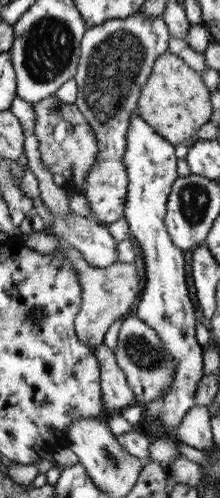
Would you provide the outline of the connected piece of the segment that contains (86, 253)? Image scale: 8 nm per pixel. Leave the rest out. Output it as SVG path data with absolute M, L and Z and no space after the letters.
M71 211L67 216L54 218L53 234L58 238L65 238L70 245L77 248L90 266L106 268L117 262L118 249L116 240L110 234L108 227L101 225L94 218L80 216Z

